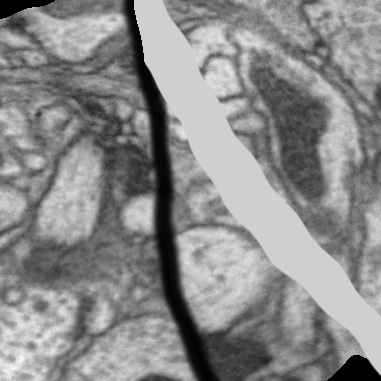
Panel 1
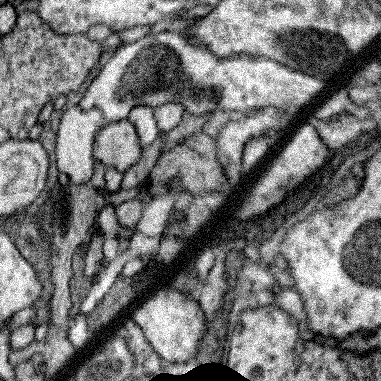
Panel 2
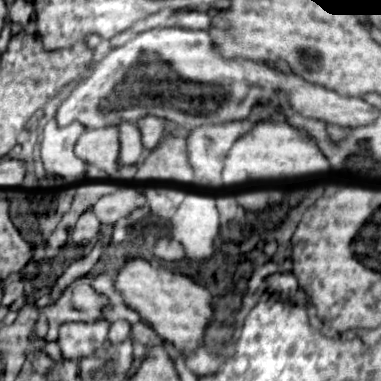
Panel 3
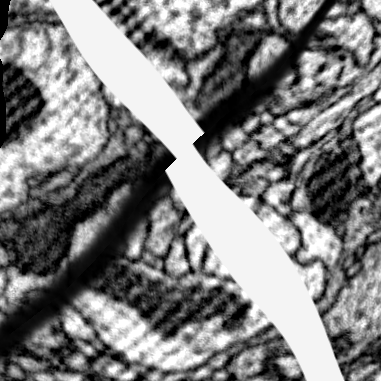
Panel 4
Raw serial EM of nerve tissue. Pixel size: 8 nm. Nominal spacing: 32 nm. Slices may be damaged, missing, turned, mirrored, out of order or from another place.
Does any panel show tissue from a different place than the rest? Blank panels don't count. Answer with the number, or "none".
none

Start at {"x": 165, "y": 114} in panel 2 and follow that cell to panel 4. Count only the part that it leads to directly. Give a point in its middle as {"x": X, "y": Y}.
{"x": 177, "y": 261}

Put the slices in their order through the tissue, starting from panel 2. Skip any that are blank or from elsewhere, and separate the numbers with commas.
2, 3, 1, 4

